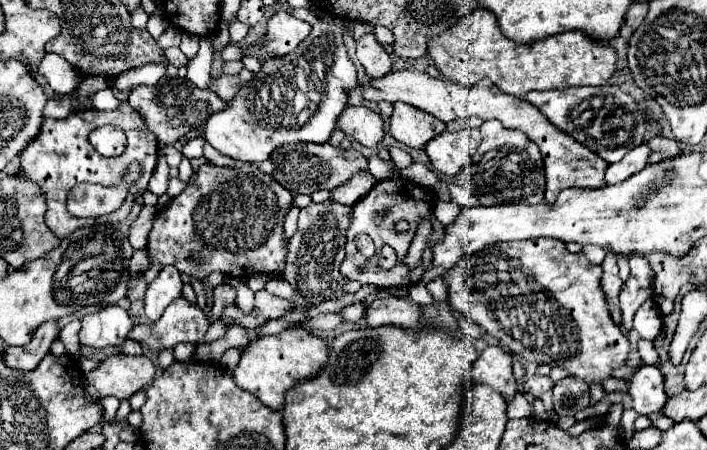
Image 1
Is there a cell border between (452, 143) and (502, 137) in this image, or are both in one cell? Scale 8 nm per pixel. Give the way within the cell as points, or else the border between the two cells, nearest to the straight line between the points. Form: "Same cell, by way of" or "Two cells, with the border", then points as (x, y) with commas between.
Two cells, with the border (452, 179), (456, 175), (459, 175), (471, 163), (471, 160), (474, 159), (475, 154), (477, 153), (479, 146), (481, 145), (482, 136), (480, 130)

